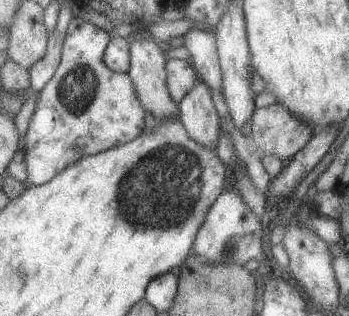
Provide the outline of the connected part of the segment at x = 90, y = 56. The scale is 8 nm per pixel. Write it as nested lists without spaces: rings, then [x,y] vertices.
[[[72,17],[68,21],[58,66],[50,80],[38,92],[35,109],[21,140],[23,160],[32,184],[50,182],[65,167],[84,155],[93,155],[113,146],[123,145],[143,132],[144,109],[136,98],[130,77],[127,73],[113,73],[103,63],[103,52],[111,37],[104,30],[78,17]]]

